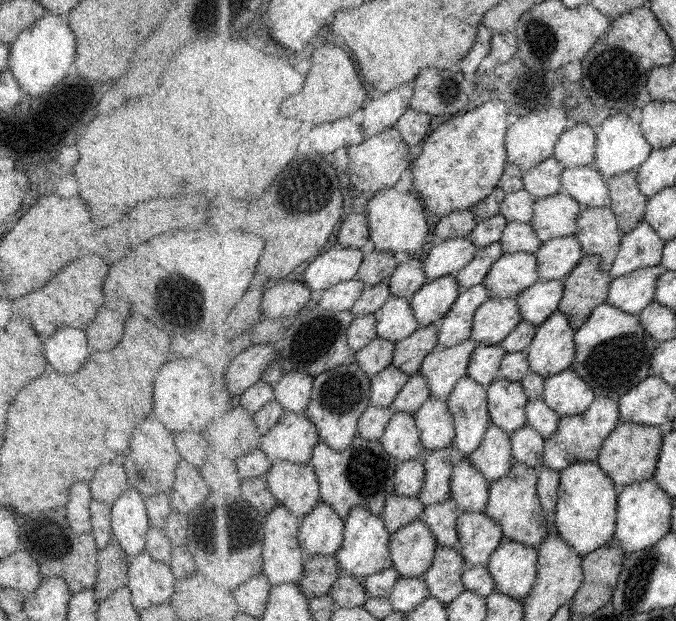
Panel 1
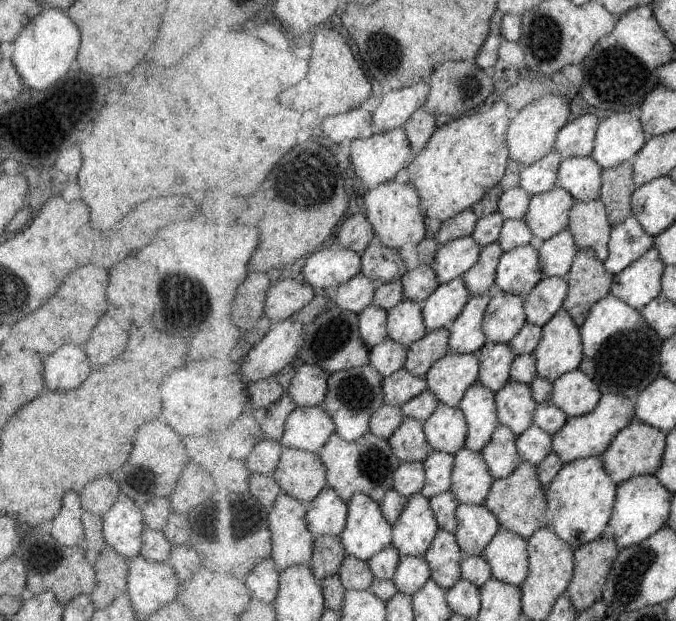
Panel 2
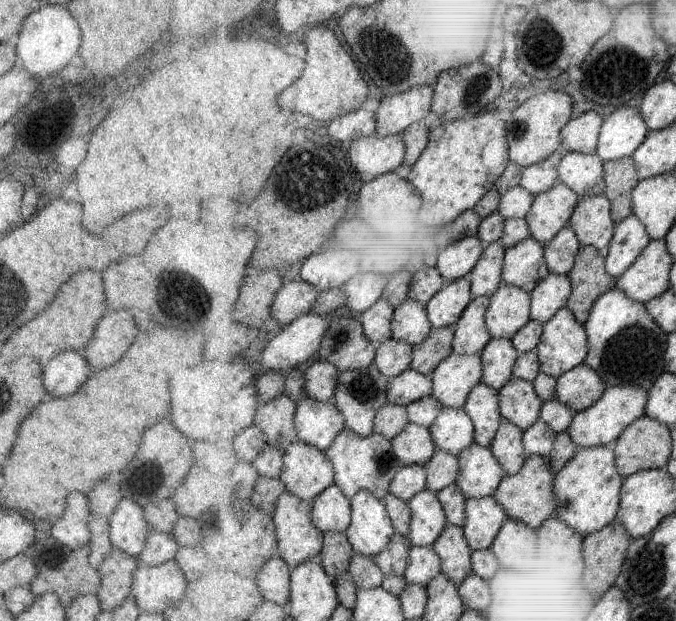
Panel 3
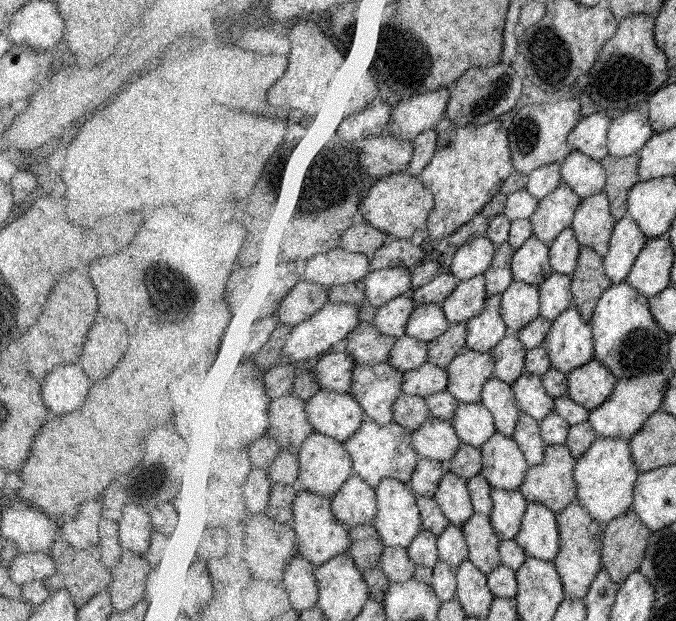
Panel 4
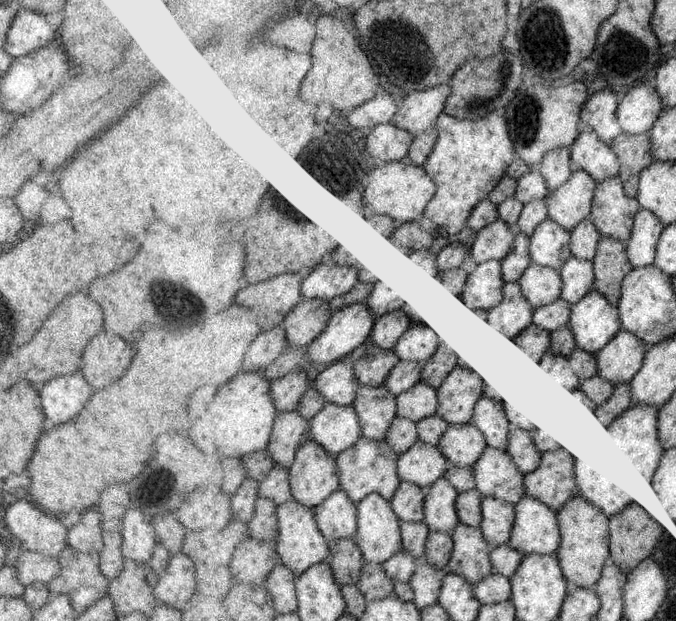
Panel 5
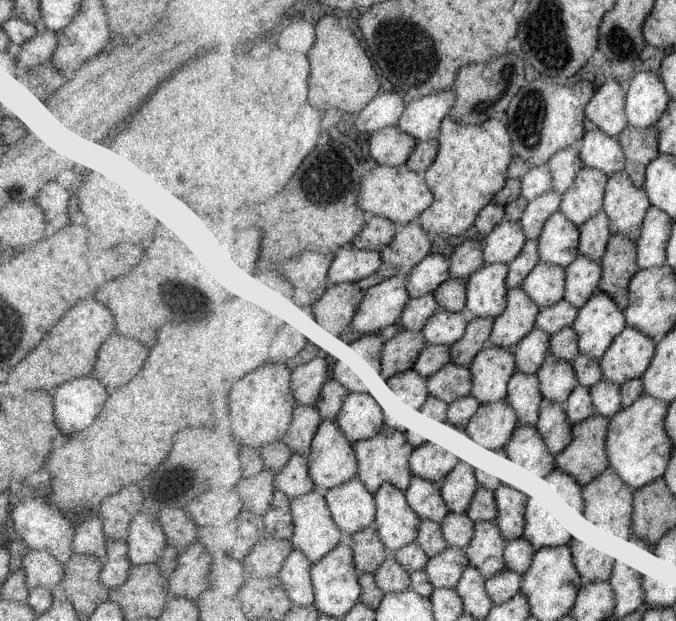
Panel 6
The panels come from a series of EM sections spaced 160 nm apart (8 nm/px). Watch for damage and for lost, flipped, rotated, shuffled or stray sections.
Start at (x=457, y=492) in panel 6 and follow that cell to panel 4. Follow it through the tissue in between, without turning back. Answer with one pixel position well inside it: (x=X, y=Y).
(x=455, y=496)

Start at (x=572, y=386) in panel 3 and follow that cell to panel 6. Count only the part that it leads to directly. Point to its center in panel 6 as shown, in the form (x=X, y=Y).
(x=631, y=356)

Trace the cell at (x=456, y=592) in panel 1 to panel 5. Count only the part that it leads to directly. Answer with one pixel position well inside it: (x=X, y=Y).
(x=473, y=558)

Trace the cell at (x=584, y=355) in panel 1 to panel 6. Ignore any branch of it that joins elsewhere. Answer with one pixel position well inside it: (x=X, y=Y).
(x=658, y=303)

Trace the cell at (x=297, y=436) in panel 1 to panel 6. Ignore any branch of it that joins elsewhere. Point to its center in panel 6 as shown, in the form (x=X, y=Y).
(x=362, y=417)

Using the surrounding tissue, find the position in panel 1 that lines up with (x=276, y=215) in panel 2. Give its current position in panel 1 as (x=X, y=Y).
(x=278, y=225)

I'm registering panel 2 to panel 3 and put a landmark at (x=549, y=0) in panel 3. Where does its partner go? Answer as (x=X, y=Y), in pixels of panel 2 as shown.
(x=549, y=0)

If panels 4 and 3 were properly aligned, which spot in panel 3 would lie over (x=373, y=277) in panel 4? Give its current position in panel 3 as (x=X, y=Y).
(x=367, y=277)

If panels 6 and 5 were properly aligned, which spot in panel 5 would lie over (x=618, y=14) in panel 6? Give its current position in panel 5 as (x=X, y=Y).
(x=621, y=16)

